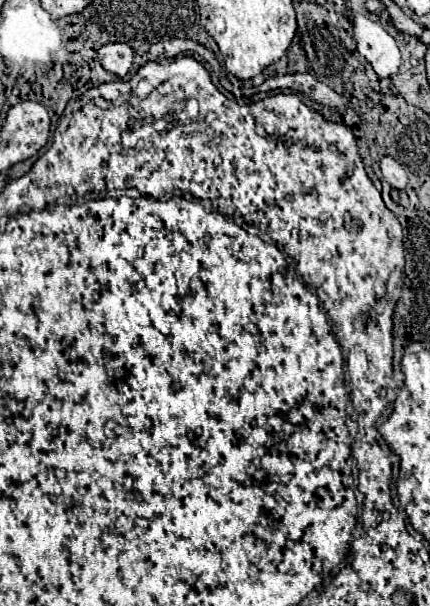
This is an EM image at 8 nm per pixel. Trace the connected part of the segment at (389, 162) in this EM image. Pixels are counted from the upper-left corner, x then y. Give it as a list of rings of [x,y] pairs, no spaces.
[[[383,157],[381,159],[381,173],[391,187],[395,187],[395,189],[405,189],[407,187],[407,173],[393,157]]]

